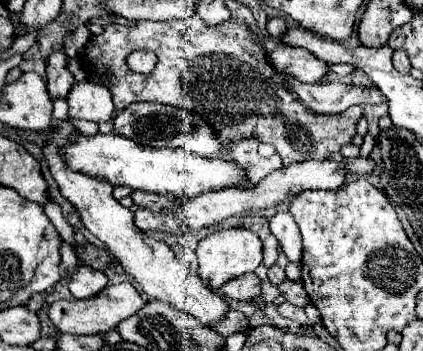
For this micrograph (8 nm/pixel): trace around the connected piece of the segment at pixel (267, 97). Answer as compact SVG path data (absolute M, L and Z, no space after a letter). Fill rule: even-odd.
M189 16L181 20L141 20L133 28L107 24L103 34L91 36L79 56L83 68L91 70L99 84L105 74L109 80L105 86L113 94L113 104L117 110L127 108L131 102L159 102L177 106L185 112L195 112L205 116L205 120L215 130L219 142L235 142L243 138L255 138L259 142L269 142L275 146L275 152L281 156L283 166L305 160L327 160L331 152L339 152L355 136L355 124L361 118L361 108L353 106L347 112L339 114L316 114L303 104L298 95L283 82L277 72L271 72L271 66L265 64L265 48L259 36L239 18L231 18L217 26L207 26L199 16ZM149 48L157 54L157 64L151 74L135 74L127 66L127 56L135 50Z

